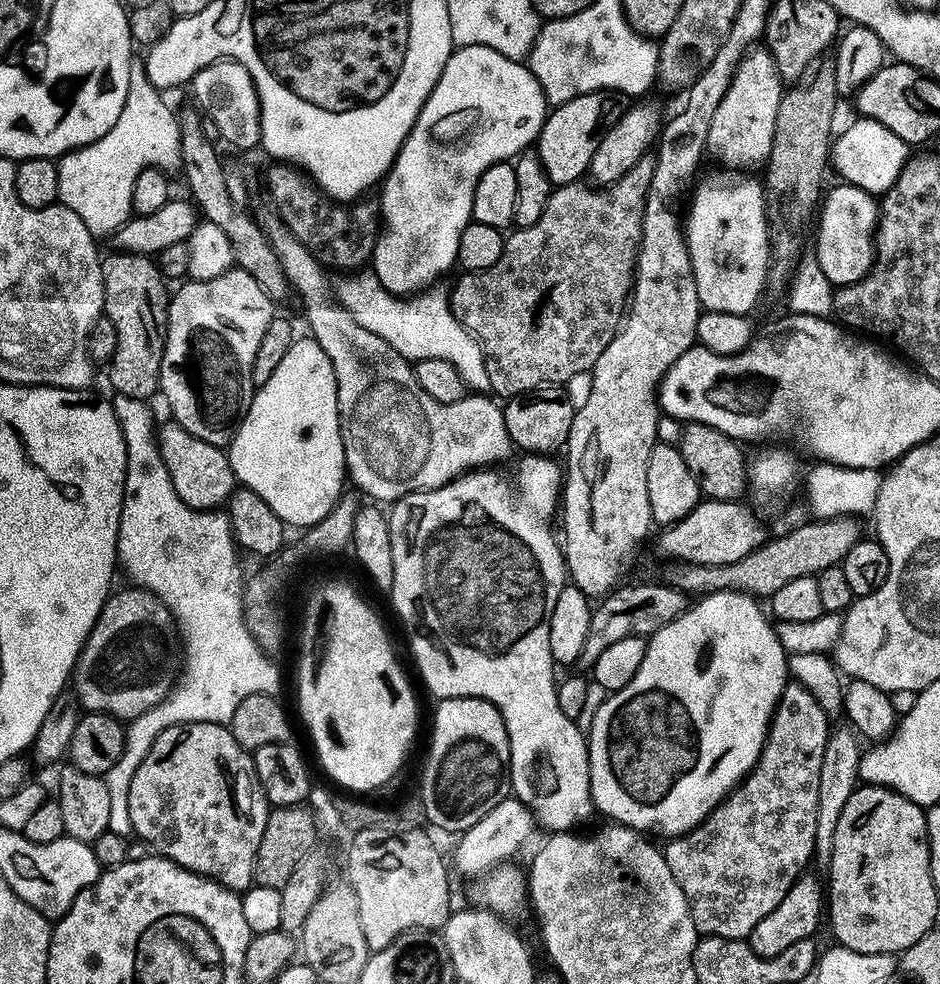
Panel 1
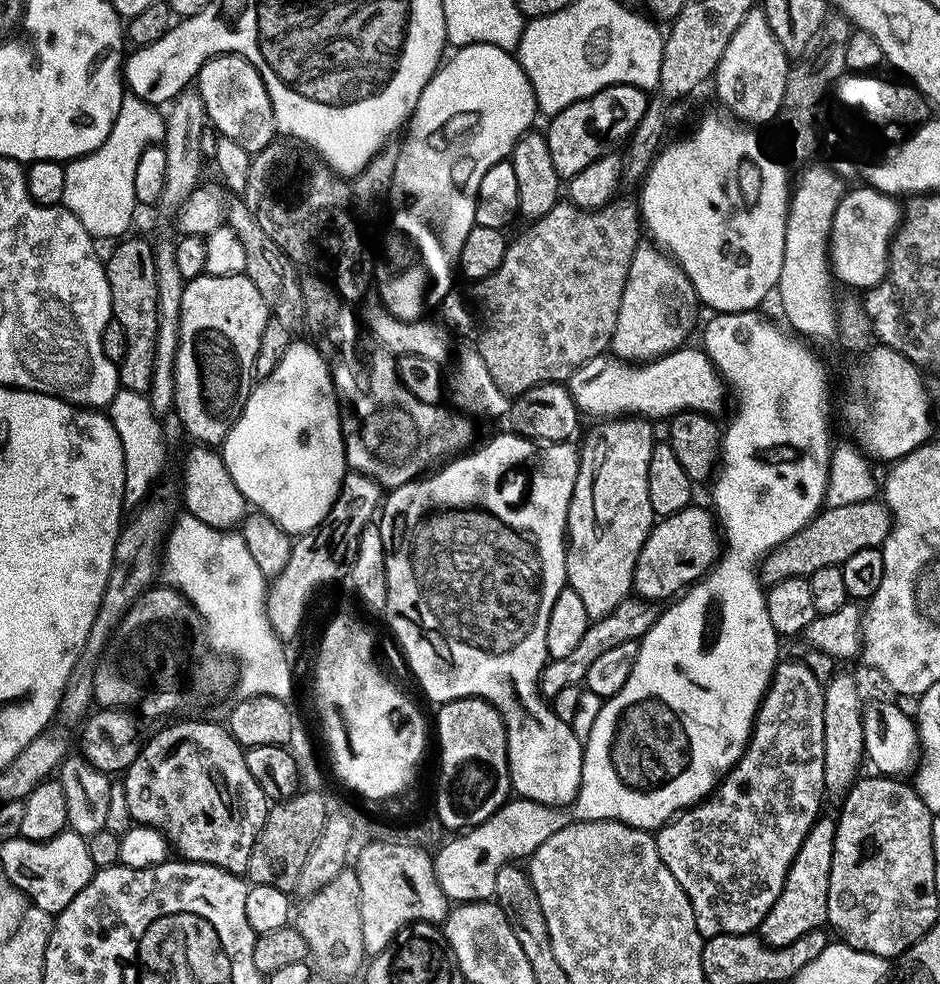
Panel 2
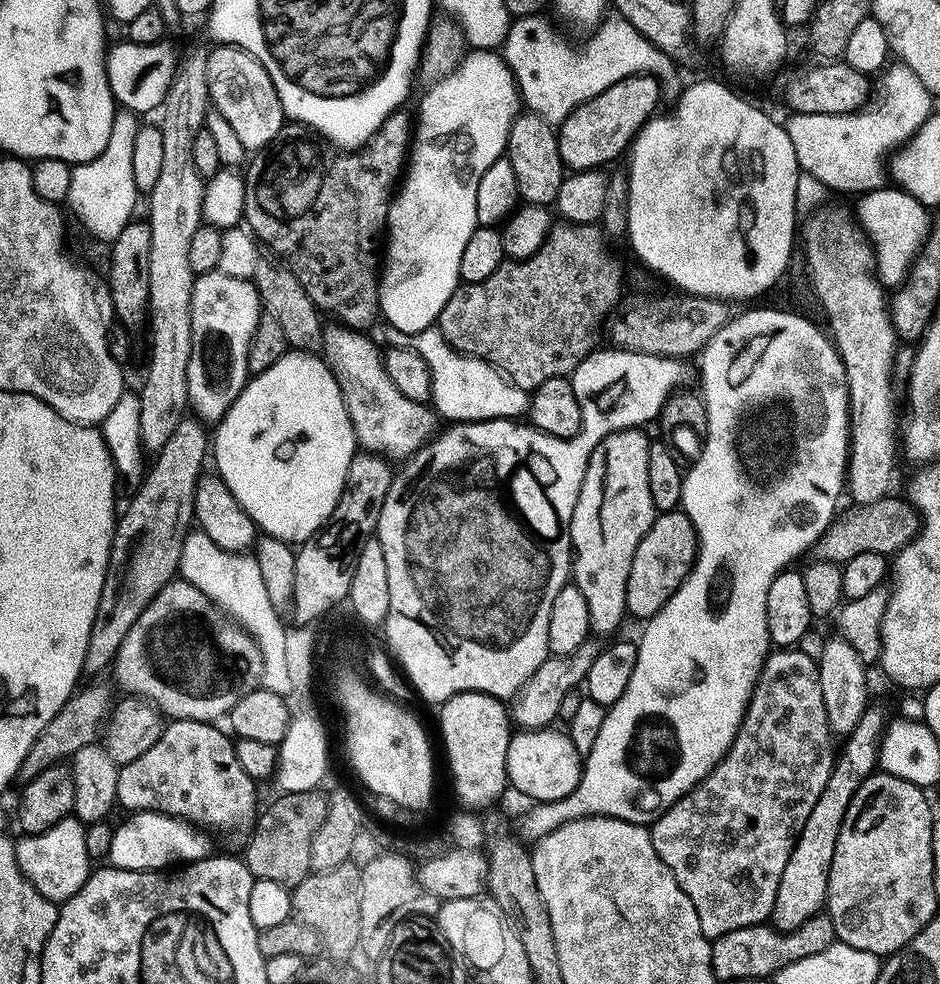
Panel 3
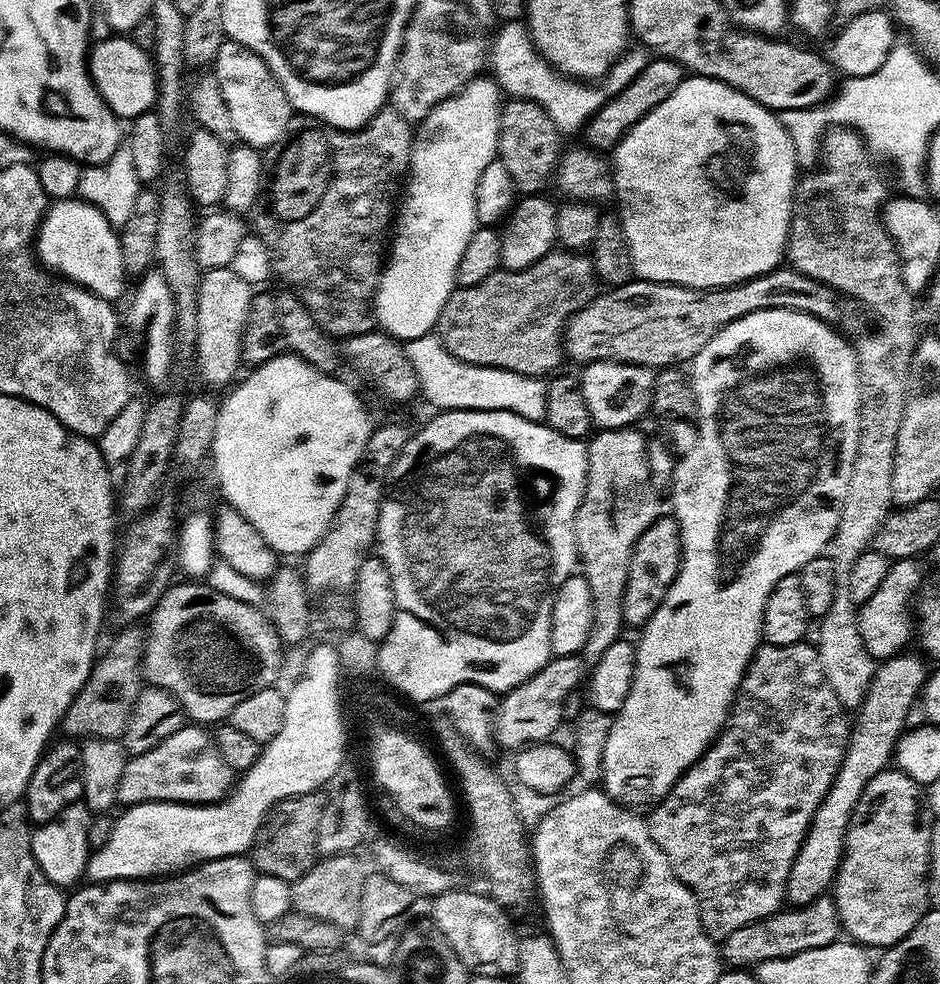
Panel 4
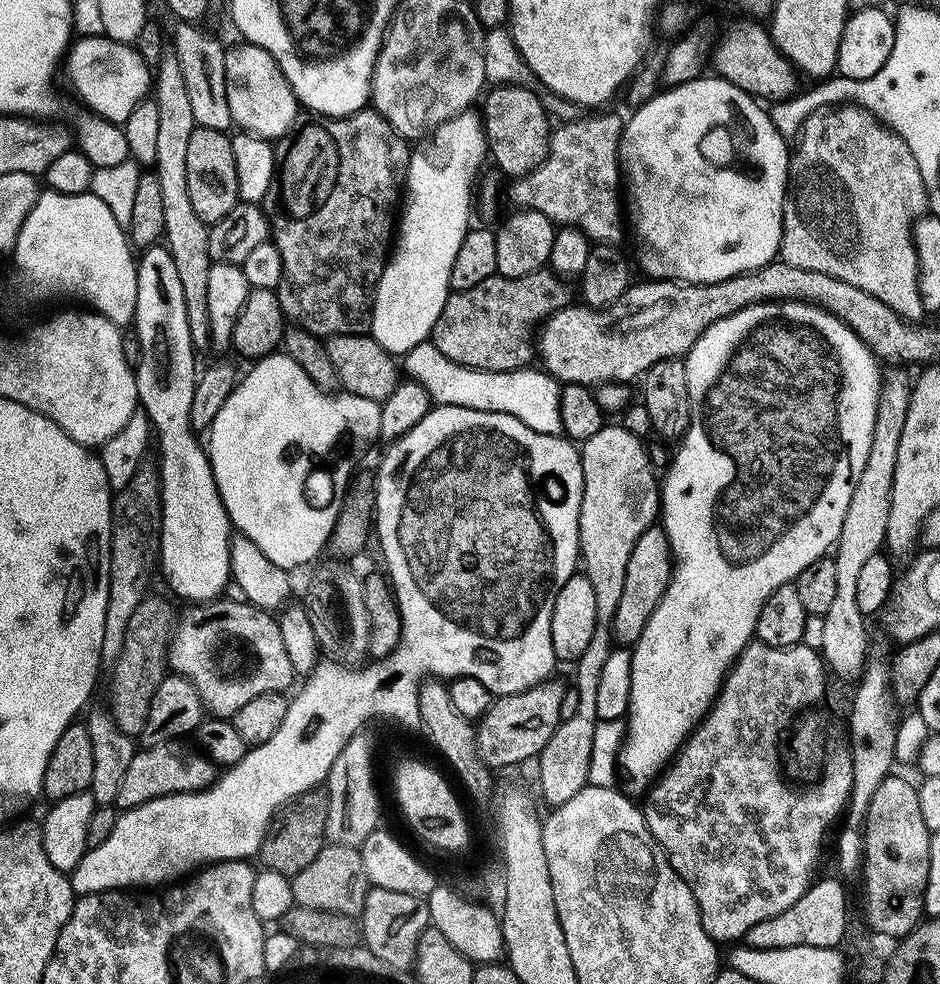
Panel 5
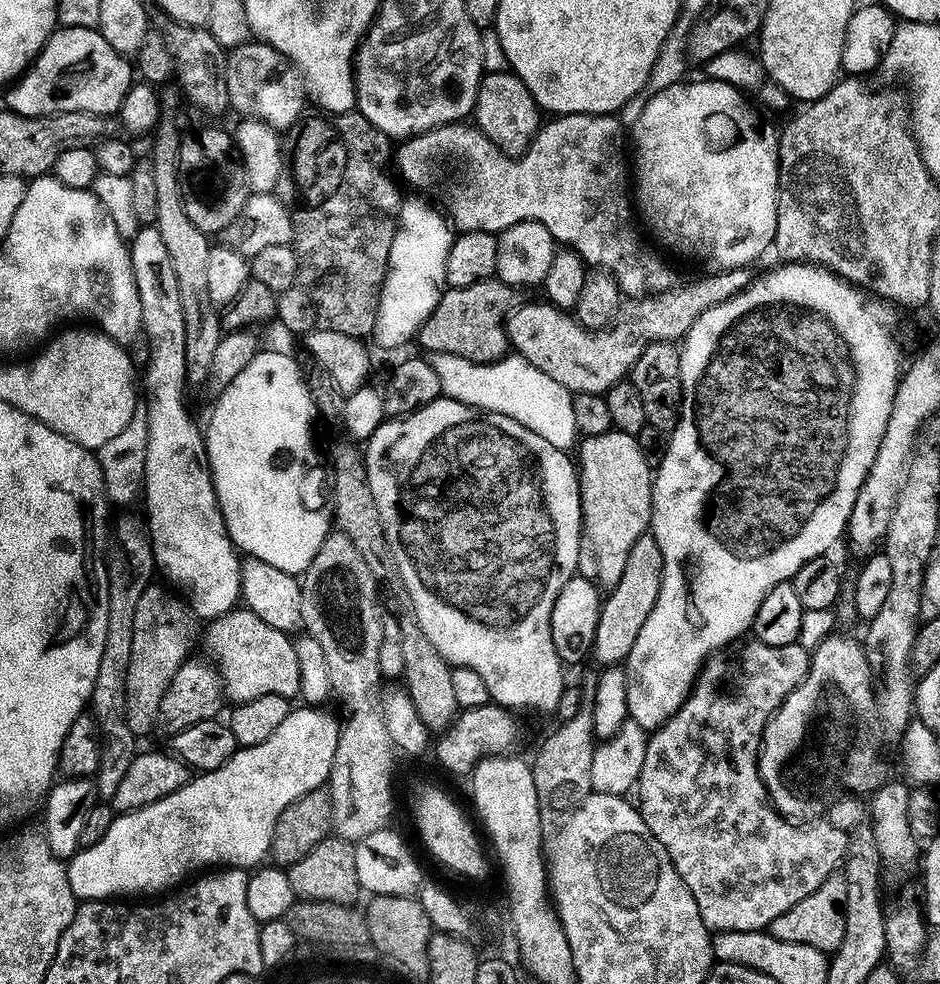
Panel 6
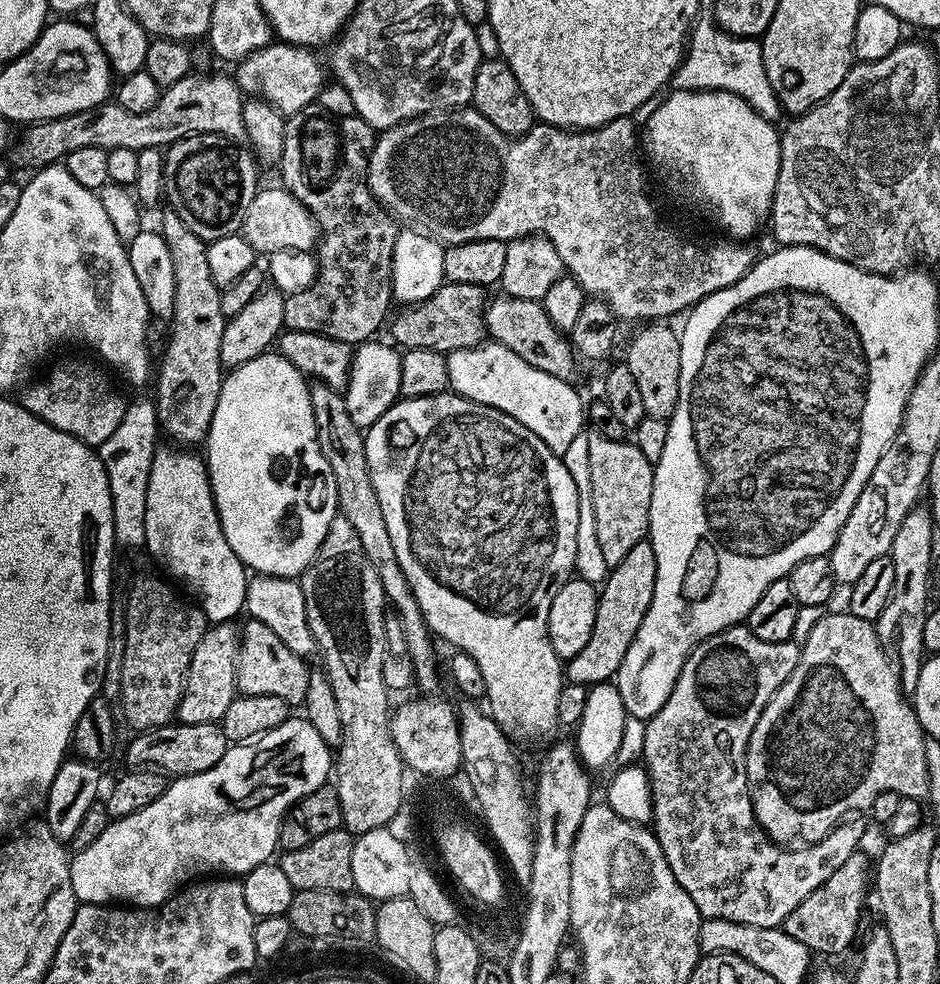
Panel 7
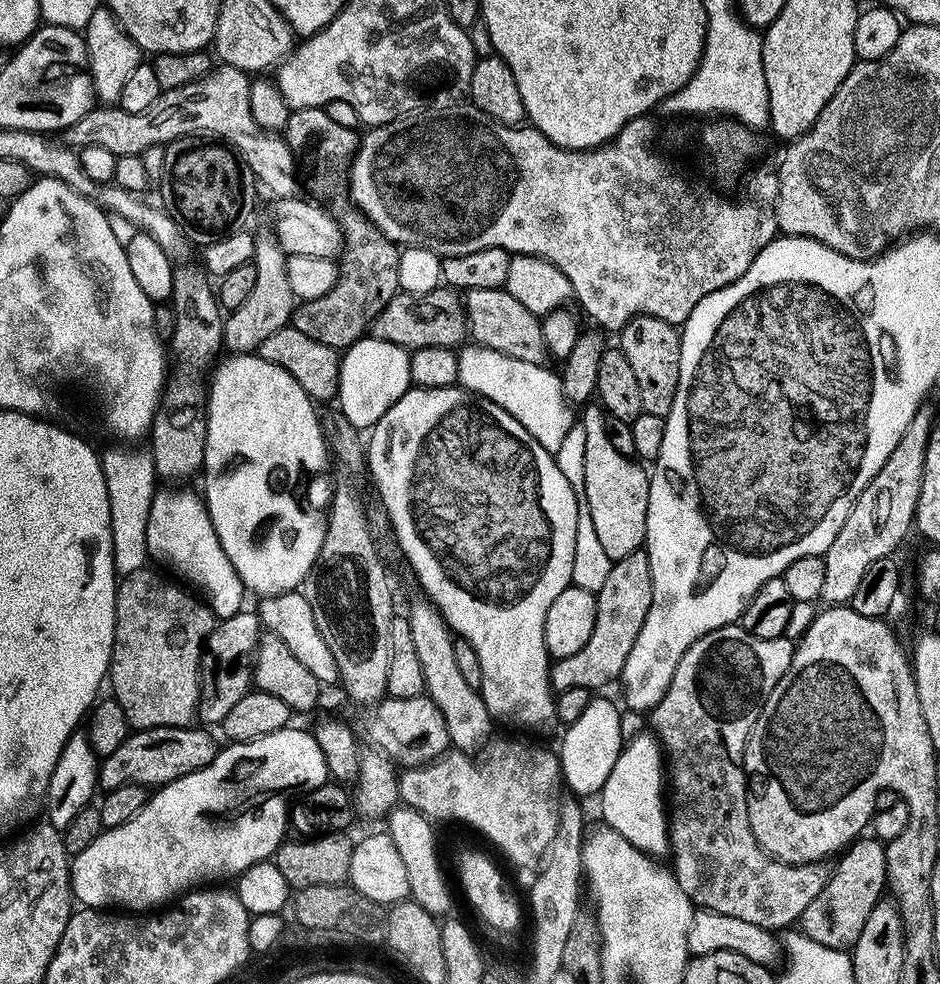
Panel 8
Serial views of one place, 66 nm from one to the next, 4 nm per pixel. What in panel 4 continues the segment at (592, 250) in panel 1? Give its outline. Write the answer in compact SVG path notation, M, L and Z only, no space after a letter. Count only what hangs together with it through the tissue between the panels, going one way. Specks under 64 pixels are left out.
M553 250L538 258L534 266L520 272L501 270L490 274L490 278L482 278L482 282L474 286L453 287L438 314L434 332L444 349L462 362L544 378L555 373L560 363L565 363L564 328L568 319L587 306L597 294L598 279L591 255L580 250Z

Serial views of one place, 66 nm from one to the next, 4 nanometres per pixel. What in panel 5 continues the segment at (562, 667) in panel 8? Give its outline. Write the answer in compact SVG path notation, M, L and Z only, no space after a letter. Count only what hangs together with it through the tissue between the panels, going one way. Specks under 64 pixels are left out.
M653 526L646 529L642 538L634 542L634 554L630 554L630 562L626 562L626 583L612 623L612 635L617 645L635 645L642 630L646 630L648 619L662 602L668 584L672 581L673 563L672 548L668 545L668 536L664 533L663 527Z

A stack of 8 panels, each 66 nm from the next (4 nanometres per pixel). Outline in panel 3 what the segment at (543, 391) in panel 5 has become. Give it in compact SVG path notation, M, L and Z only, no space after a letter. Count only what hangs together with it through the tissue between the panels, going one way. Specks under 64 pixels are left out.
M433 326L415 333L414 347L428 364L432 375L431 407L448 422L474 420L507 420L520 418L527 413L529 393L508 383L496 369L477 356L466 356L446 342L439 327Z

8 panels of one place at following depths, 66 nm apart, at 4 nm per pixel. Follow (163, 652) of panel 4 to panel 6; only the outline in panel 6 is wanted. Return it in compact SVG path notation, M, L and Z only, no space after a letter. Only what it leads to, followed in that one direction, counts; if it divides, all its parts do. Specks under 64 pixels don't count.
M240 606L224 616L207 621L204 632L203 655L220 675L220 686L225 697L241 704L262 694L295 697L300 690L298 654L293 637L282 630L274 630L250 609Z

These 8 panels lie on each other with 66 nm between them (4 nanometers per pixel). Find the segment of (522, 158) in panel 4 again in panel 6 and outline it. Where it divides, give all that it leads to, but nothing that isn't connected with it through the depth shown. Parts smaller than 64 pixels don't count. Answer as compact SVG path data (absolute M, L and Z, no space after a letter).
M511 70L489 72L483 77L477 92L474 123L482 130L482 134L486 134L486 138L490 138L490 142L494 142L494 146L501 148L508 156L517 157L532 146L532 140L536 137L536 131L540 129L542 123L542 109L530 94L526 82L522 82L522 78L518 78L515 72Z

